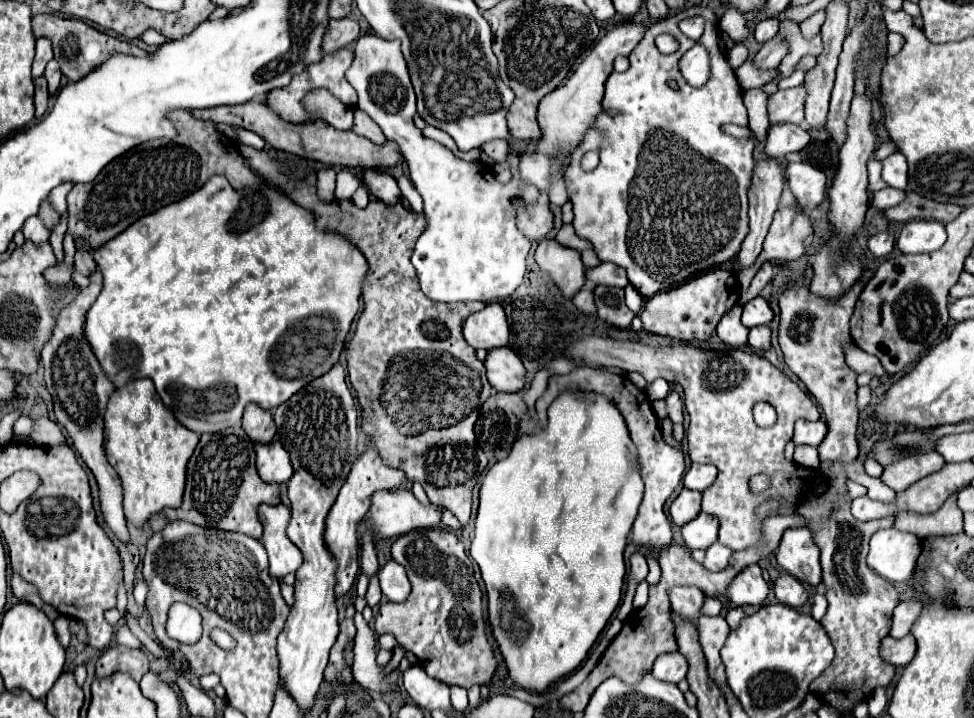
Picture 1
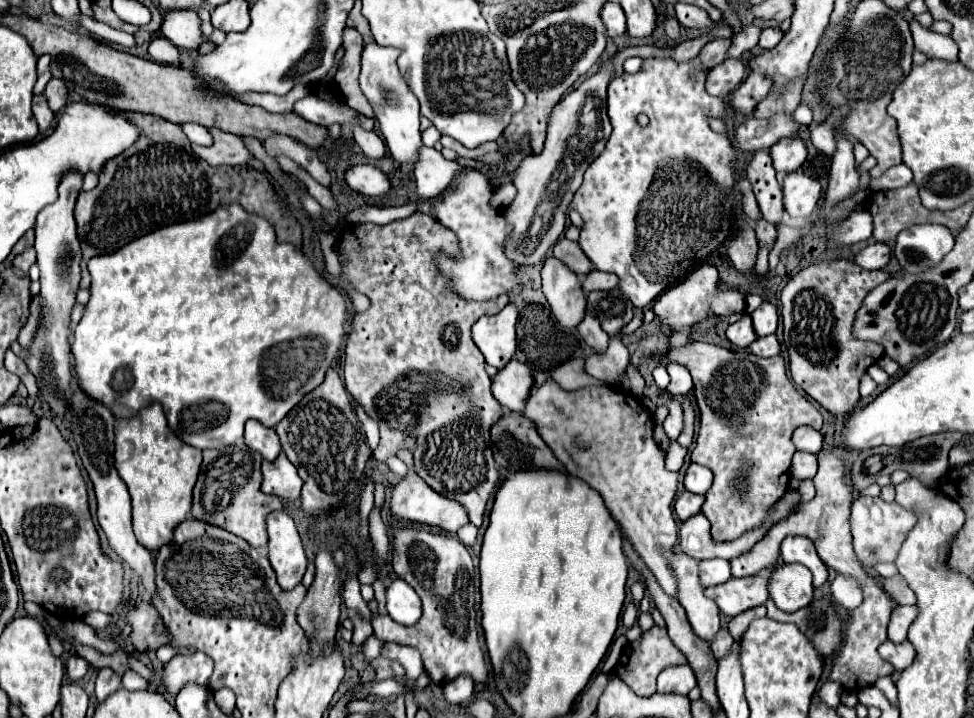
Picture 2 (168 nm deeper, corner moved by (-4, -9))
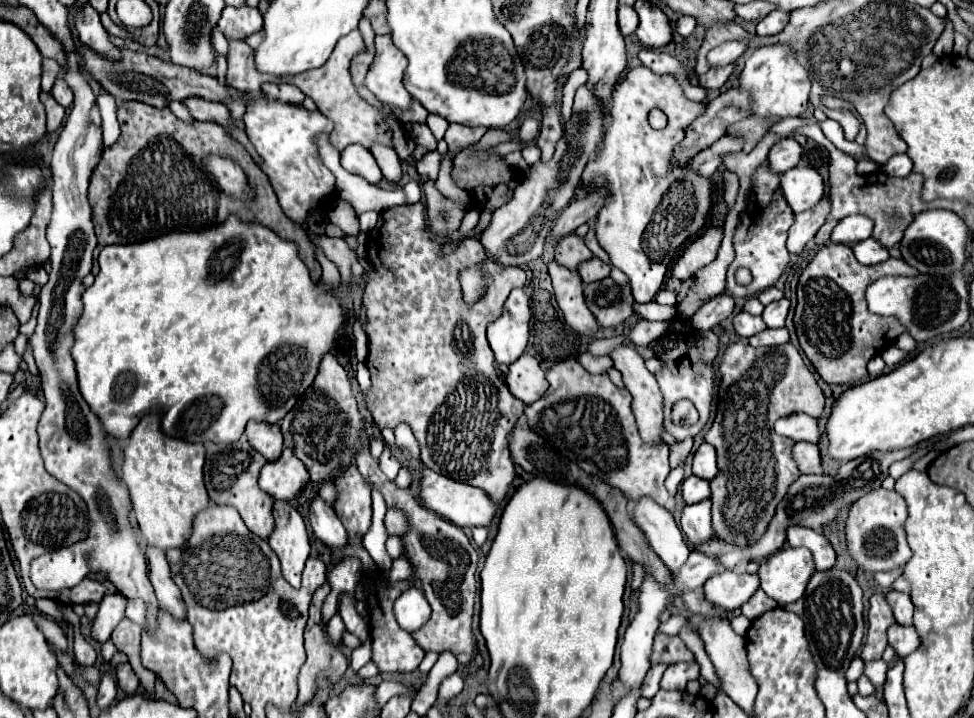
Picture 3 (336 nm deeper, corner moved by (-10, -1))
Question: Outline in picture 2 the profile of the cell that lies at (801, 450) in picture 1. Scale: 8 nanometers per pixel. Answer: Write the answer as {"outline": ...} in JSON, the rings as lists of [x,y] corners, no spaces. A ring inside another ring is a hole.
{"outline":[[[796,452],[794,458],[792,458],[792,468],[790,468],[790,474],[794,478],[800,478],[800,480],[806,480],[806,478],[814,478],[818,472],[818,460],[816,460],[816,454],[810,454],[810,452]]]}

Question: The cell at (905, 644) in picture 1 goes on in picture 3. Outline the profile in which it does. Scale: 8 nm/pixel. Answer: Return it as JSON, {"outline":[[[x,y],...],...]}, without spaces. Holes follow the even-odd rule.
{"outline":[[[892,624],[888,628],[888,642],[894,646],[894,650],[900,658],[908,656],[910,652],[914,652],[920,646],[914,626],[900,626],[900,624]]]}

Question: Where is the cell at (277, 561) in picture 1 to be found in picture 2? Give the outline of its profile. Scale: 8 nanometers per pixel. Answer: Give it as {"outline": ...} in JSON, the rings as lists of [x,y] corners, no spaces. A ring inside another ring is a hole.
{"outline":[[[270,512],[268,526],[268,558],[282,590],[292,590],[302,582],[306,572],[306,554],[294,520],[286,512]]]}

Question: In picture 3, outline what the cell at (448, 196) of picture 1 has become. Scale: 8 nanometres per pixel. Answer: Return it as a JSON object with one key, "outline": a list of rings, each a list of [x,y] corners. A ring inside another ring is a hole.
{"outline":[[[376,36],[376,56],[366,76],[368,90],[384,104],[394,104],[402,110],[408,108],[412,96],[402,86],[402,74],[408,60],[400,48],[394,46],[392,36]]]}

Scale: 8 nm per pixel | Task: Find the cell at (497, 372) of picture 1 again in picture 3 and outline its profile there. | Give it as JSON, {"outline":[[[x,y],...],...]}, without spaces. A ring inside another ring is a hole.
{"outline":[[[522,354],[510,366],[506,384],[508,384],[510,392],[524,404],[536,402],[548,390],[548,380],[544,378],[540,362],[530,354]]]}

